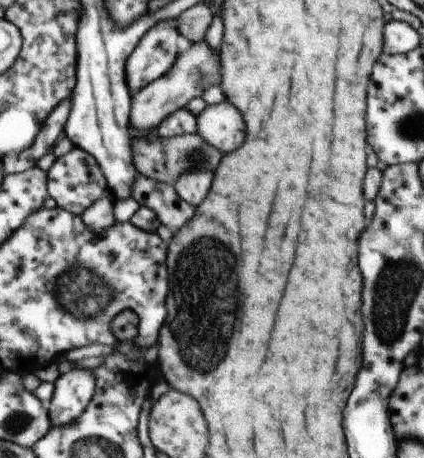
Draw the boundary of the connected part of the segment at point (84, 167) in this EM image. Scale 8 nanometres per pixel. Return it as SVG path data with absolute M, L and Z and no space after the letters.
M74 147L72 151L55 158L46 175L49 197L56 201L59 208L72 212L74 215L80 216L87 207L98 201L102 195L109 193L107 181L98 161L82 148Z

